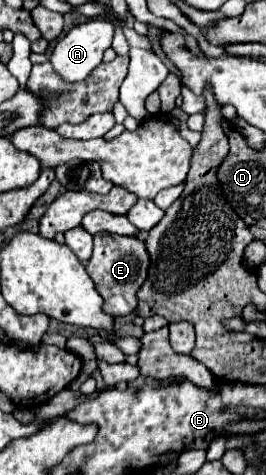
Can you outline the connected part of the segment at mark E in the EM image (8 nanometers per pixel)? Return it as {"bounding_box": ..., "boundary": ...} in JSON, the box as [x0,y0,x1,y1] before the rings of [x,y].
{"bounding_box":[85,233,151,317],"boundary":[[[111,233],[93,235],[93,255],[85,269],[93,279],[97,293],[103,297],[103,311],[107,315],[111,317],[129,315],[137,309],[137,291],[147,279],[149,263],[151,259],[149,259],[145,241],[141,237],[111,235]]]}

